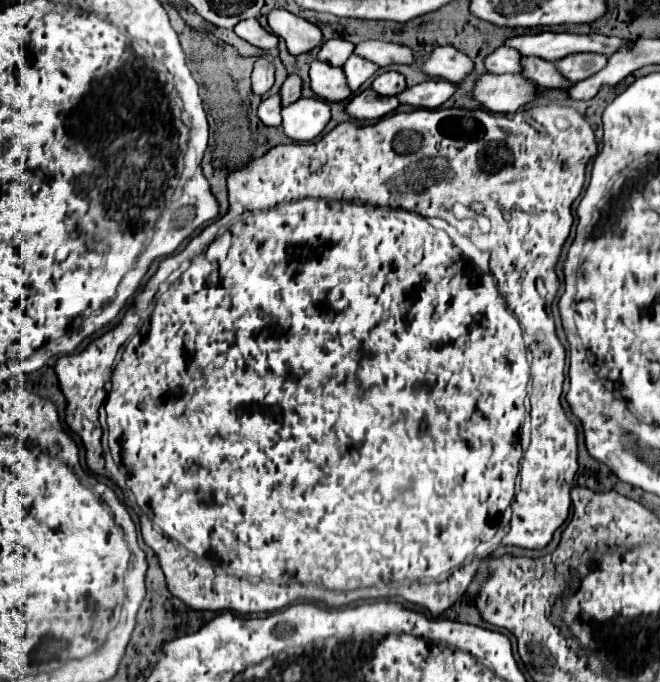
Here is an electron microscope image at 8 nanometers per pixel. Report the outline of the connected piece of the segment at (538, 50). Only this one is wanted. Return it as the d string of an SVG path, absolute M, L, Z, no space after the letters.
M536 33L536 35L516 35L508 37L506 45L516 49L520 55L534 55L546 61L556 61L572 53L592 51L612 55L612 51L630 41L622 41L606 35L572 35L572 33Z

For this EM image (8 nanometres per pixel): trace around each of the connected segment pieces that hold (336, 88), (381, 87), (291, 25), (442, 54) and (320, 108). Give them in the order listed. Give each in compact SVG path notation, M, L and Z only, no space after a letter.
M312 61L310 87L318 97L322 97L326 101L344 101L352 95L352 91L348 91L342 69L332 67L324 61Z
M386 71L386 73L382 73L382 75L378 75L374 79L372 89L378 95L390 97L390 95L398 95L400 91L404 91L406 89L406 81L404 81L404 75L396 73L396 71Z
M272 9L268 13L268 25L276 37L286 41L290 55L308 53L322 43L322 33L314 23L296 17L286 9Z
M436 47L420 71L432 79L462 81L464 75L472 71L472 61L454 47Z
M300 97L292 105L282 109L282 131L292 141L312 141L322 133L330 121L330 107L326 101Z

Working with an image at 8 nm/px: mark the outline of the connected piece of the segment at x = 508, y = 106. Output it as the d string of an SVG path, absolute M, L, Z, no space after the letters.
M484 73L476 79L468 93L474 101L492 113L516 113L522 105L534 99L534 85L528 79L514 75Z

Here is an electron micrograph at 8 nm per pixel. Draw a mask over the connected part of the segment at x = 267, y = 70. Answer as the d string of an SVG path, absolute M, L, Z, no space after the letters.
M258 57L252 71L252 91L256 95L266 95L272 85L274 85L274 65L268 59Z

